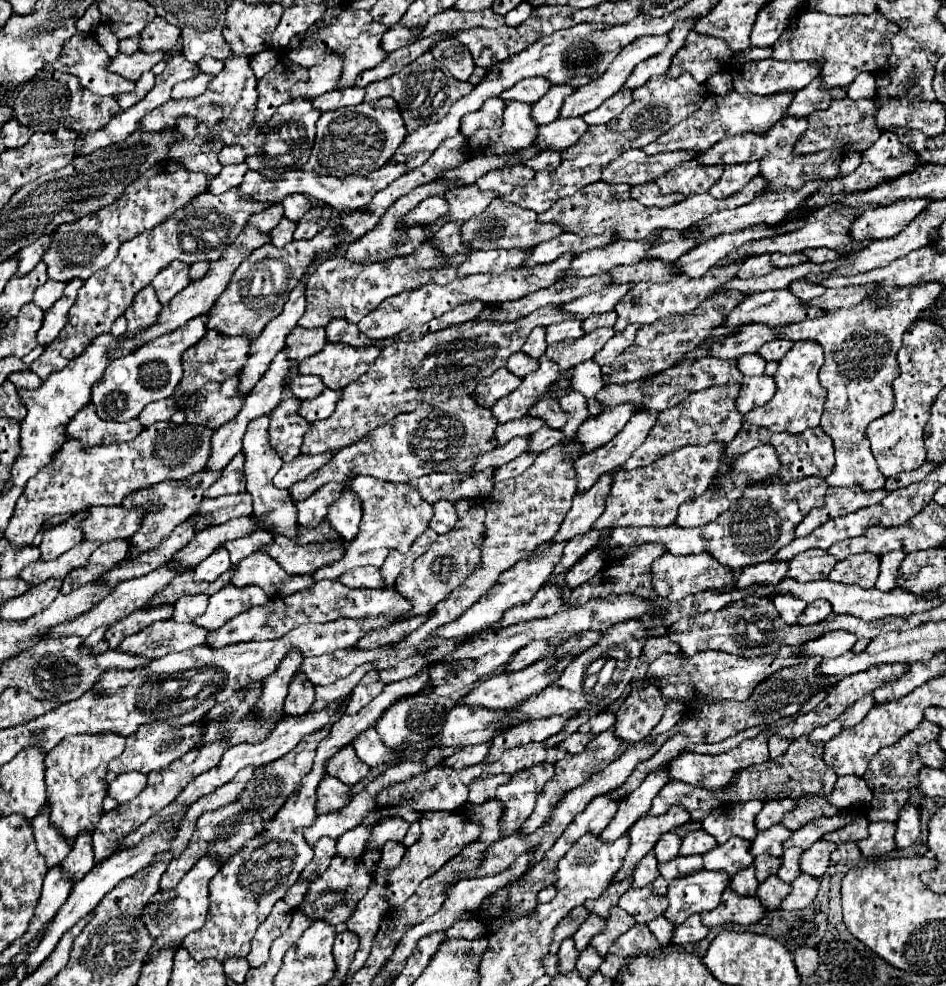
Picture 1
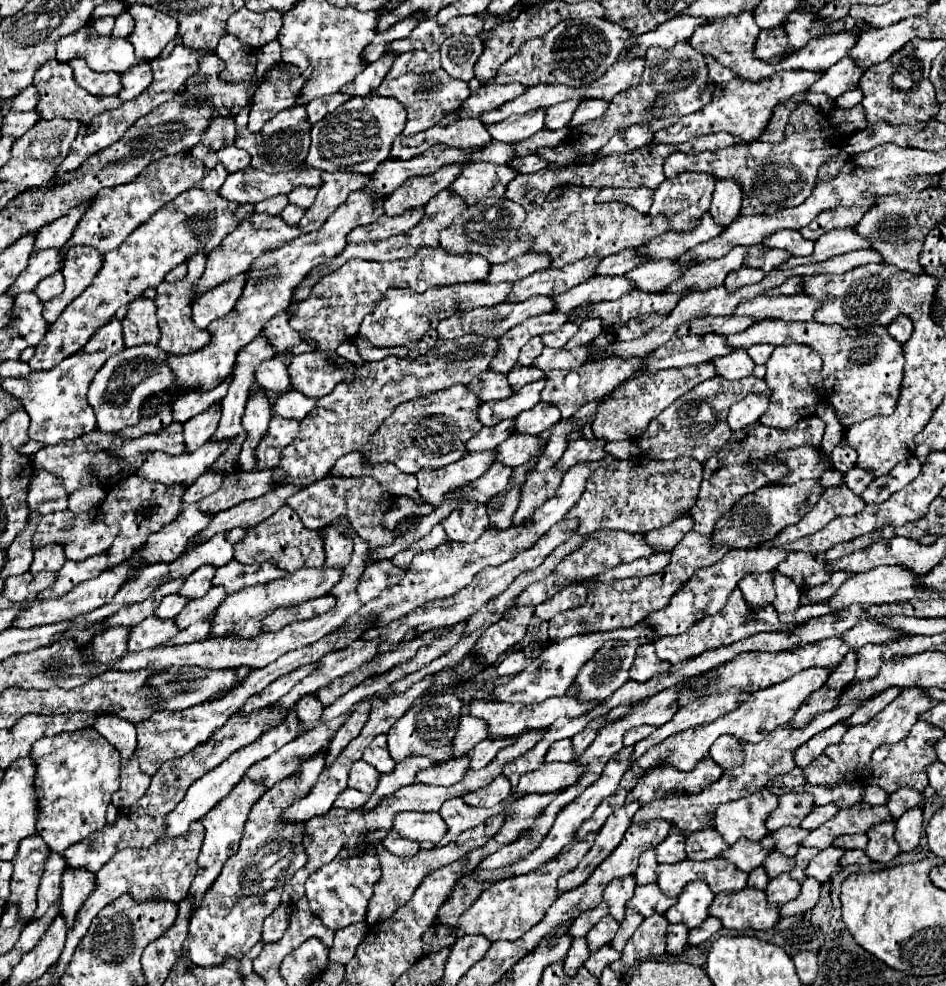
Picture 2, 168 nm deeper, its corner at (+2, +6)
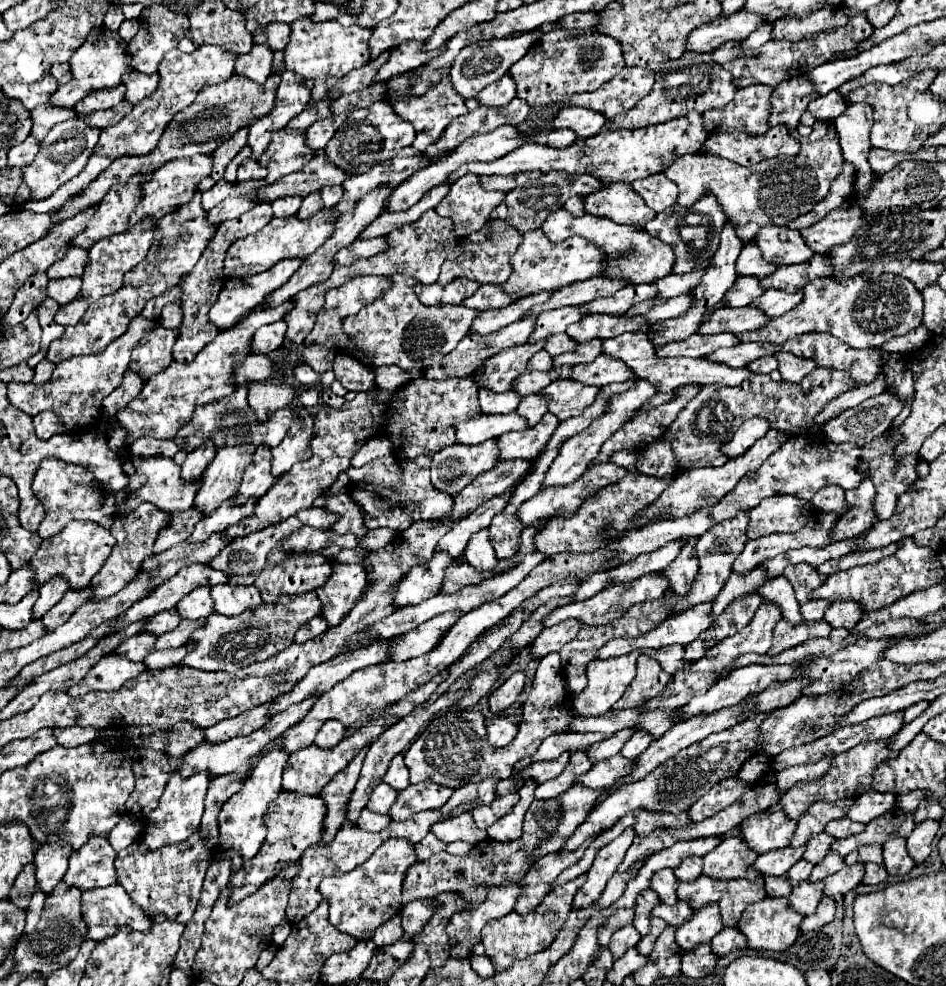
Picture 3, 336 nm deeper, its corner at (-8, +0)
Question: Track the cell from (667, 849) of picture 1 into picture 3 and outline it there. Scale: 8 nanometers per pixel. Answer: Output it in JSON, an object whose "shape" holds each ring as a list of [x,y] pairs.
{"shape":[[[688,856],[682,860],[682,864],[678,868],[674,868],[674,874],[678,876],[678,880],[696,880],[702,874],[702,858],[698,856]]]}

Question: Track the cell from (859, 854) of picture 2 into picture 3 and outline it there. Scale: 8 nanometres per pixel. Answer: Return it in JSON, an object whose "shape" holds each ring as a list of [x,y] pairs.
{"shape":[[[866,864],[866,876],[864,876],[864,884],[882,884],[888,878],[888,872],[884,866],[880,864]]]}

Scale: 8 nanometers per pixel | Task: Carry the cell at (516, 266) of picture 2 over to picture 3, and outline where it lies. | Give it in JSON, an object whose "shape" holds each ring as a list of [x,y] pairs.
{"shape":[[[494,284],[480,286],[470,298],[466,298],[462,302],[462,306],[472,308],[472,310],[478,310],[478,312],[494,310],[494,308],[506,308],[508,304],[512,304],[510,302],[510,296],[500,286],[494,286]]]}

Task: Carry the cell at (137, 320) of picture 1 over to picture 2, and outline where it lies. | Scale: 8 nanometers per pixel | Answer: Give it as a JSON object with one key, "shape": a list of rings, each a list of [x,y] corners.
{"shape":[[[140,296],[134,302],[130,302],[128,314],[122,320],[122,330],[124,330],[124,344],[126,346],[158,342],[160,330],[158,330],[154,300]]]}

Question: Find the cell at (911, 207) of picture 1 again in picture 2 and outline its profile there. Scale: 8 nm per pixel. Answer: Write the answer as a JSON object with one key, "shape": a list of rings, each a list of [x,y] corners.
{"shape":[[[838,228],[838,230],[830,230],[828,234],[824,234],[816,240],[816,248],[814,248],[812,256],[808,256],[808,258],[792,256],[780,268],[784,270],[784,268],[794,268],[798,264],[814,264],[814,262],[822,262],[822,260],[828,260],[838,254],[860,250],[860,248],[870,248],[868,238],[856,234],[856,228]]]}

